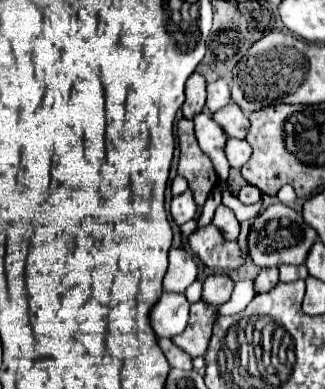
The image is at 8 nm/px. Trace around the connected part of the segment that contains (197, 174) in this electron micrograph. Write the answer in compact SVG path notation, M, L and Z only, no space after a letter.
M181 119L177 123L177 139L179 139L179 175L189 181L193 189L195 201L203 205L209 191L217 185L217 175L213 171L211 159L201 151L191 119Z

